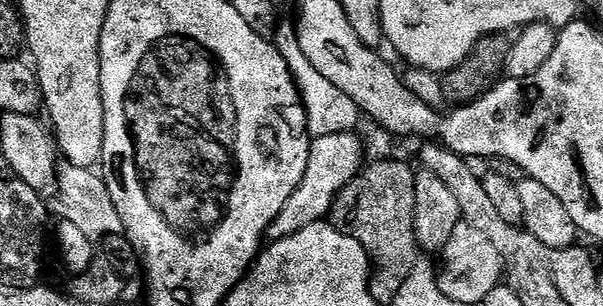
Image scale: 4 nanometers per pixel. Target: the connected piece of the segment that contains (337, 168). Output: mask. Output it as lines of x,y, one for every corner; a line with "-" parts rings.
355,132
345,134
329,134
328,136
316,136
312,139
309,150
309,166
305,166
305,178
293,190
289,202
285,202
277,218
269,226
266,239
274,242
297,234
310,224
326,221
331,214
331,203
335,195
340,192
353,179
359,175
364,167
363,144
358,140

